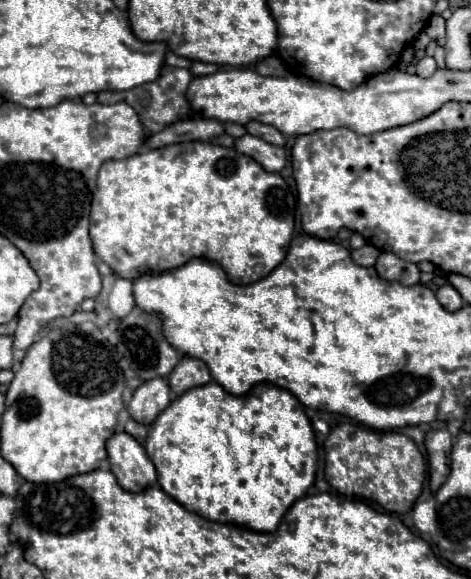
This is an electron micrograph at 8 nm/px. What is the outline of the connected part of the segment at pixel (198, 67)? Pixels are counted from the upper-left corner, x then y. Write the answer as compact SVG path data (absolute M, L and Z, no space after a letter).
M193 62L193 64L191 64L191 72L193 72L195 76L215 74L219 68L221 68L221 66L217 66L217 64L205 64L205 62Z

